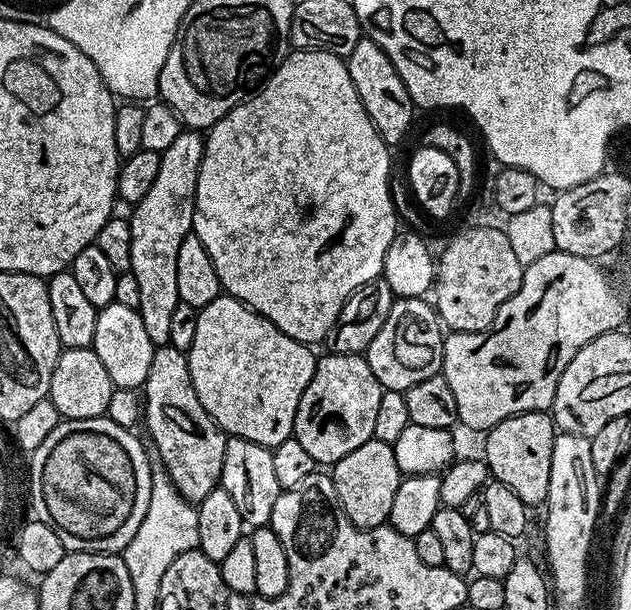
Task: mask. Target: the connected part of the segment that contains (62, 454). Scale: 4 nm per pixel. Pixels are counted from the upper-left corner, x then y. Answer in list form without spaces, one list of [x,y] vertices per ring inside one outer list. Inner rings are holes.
[[[108,417],[62,419],[55,429],[51,429],[43,445],[28,456],[28,506],[40,523],[55,529],[55,537],[63,541],[66,552],[121,553],[131,537],[139,533],[139,525],[143,525],[143,517],[147,517],[147,505],[151,501],[154,468],[149,467],[149,459],[145,456],[146,444],[141,444],[133,434],[130,428],[115,425],[115,421]]]

